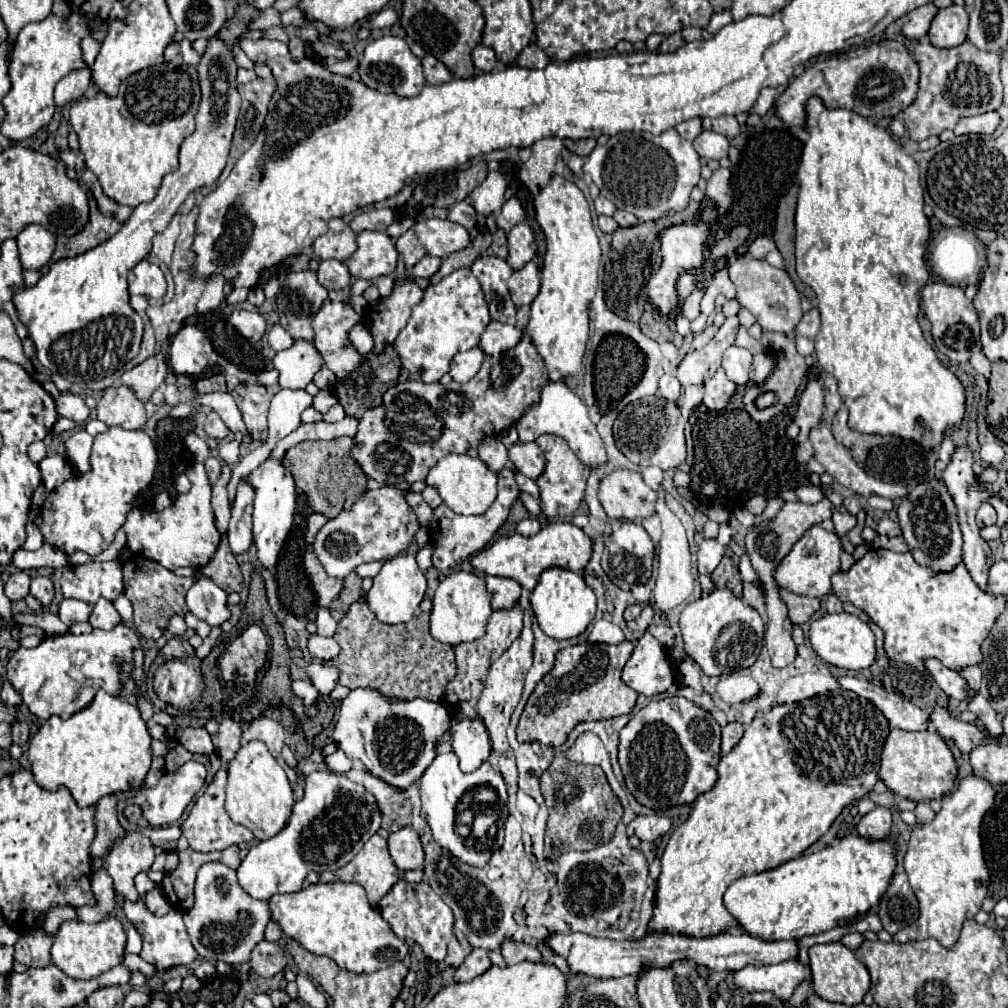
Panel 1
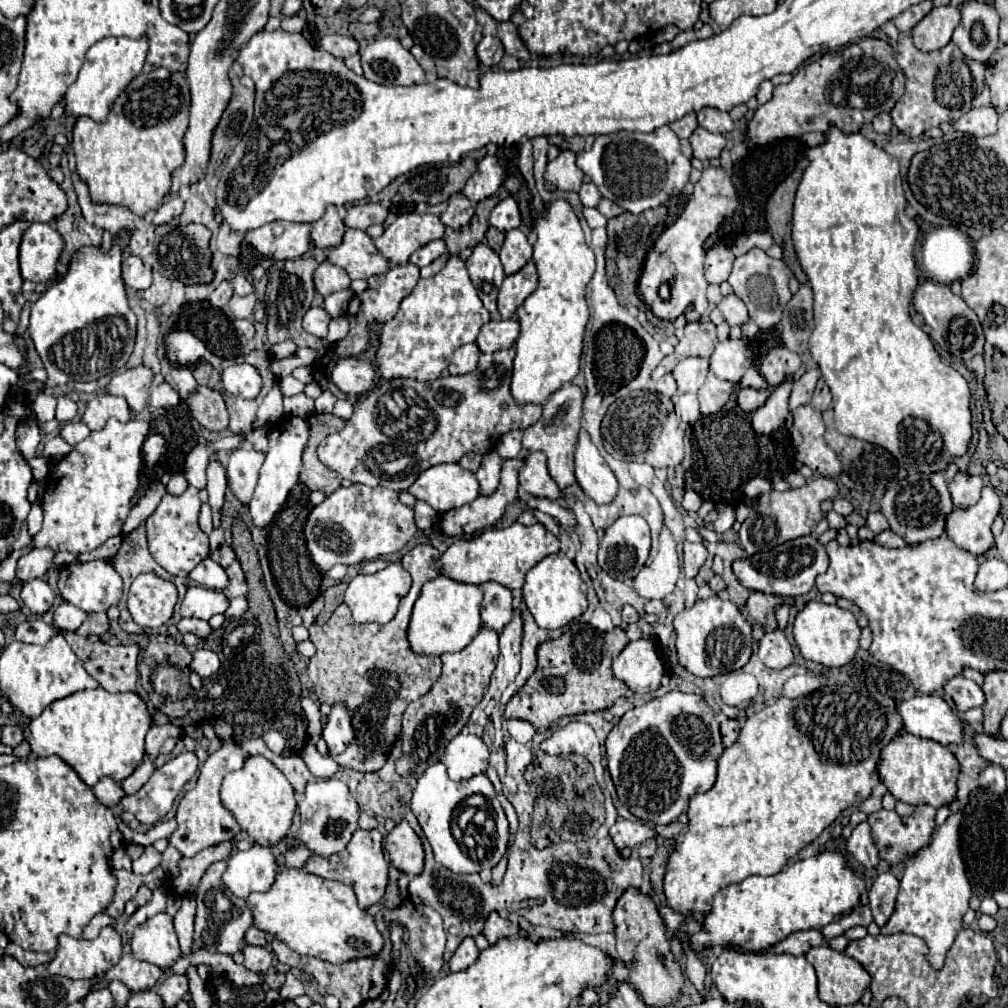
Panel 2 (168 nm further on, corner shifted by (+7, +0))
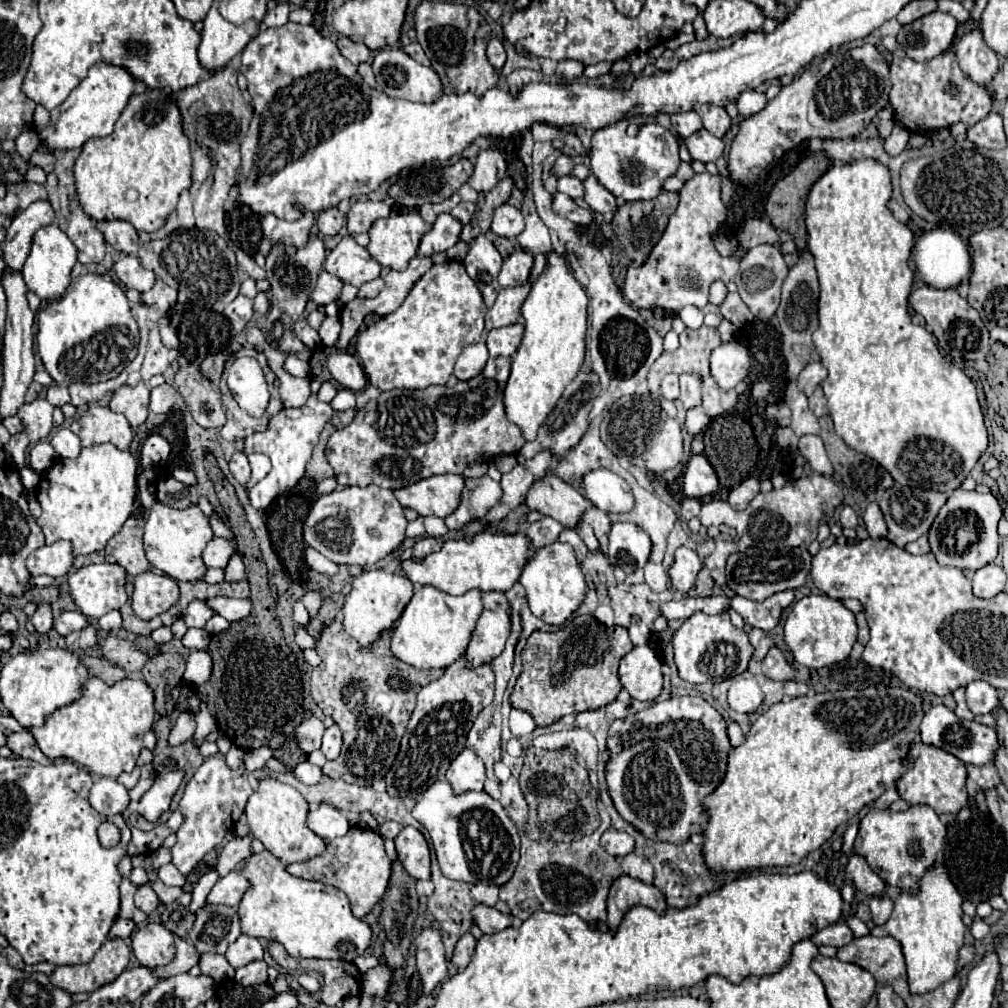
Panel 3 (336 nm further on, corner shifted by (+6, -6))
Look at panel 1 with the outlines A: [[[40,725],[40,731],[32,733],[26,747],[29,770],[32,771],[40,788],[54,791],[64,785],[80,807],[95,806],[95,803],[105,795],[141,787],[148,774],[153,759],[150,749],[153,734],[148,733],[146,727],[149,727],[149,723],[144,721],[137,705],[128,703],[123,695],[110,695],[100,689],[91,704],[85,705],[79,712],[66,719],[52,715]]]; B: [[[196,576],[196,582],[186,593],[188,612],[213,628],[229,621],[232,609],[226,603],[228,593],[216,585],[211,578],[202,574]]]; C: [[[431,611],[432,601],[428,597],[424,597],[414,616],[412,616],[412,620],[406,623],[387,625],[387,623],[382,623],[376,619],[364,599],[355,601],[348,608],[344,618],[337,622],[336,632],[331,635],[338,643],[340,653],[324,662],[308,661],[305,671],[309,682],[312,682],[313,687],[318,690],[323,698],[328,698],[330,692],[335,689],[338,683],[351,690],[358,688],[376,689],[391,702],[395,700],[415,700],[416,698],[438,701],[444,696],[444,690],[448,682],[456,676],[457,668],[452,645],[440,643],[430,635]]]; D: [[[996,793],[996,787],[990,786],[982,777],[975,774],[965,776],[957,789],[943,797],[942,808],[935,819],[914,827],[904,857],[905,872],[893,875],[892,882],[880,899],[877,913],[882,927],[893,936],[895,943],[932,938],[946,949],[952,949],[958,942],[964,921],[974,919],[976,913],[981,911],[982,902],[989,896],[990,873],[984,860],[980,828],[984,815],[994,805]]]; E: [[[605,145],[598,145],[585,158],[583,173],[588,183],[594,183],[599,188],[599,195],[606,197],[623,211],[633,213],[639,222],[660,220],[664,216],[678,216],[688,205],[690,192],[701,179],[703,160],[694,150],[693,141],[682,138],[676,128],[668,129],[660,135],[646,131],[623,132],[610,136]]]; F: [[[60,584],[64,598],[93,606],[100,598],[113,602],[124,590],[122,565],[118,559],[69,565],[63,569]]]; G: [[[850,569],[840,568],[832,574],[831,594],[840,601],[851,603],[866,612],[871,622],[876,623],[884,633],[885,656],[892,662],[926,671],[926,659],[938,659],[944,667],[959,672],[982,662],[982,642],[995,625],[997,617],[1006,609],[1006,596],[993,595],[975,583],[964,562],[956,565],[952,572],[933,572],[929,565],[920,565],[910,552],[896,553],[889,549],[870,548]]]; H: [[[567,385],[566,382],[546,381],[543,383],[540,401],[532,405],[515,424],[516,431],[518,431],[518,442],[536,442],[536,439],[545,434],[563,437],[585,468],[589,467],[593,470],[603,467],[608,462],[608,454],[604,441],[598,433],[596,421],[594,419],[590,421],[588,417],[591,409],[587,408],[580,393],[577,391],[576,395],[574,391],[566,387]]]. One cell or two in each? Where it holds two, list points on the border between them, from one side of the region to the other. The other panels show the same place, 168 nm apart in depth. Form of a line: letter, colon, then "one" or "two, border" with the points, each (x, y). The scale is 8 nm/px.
A: one
B: one
C: two, border (323, 664), (332, 666), (337, 671), (337, 682)
D: two, border (905, 871), (908, 884), (917, 901), (918, 913), (913, 923), (904, 926), (892, 935)
E: one
F: one
G: one
H: one

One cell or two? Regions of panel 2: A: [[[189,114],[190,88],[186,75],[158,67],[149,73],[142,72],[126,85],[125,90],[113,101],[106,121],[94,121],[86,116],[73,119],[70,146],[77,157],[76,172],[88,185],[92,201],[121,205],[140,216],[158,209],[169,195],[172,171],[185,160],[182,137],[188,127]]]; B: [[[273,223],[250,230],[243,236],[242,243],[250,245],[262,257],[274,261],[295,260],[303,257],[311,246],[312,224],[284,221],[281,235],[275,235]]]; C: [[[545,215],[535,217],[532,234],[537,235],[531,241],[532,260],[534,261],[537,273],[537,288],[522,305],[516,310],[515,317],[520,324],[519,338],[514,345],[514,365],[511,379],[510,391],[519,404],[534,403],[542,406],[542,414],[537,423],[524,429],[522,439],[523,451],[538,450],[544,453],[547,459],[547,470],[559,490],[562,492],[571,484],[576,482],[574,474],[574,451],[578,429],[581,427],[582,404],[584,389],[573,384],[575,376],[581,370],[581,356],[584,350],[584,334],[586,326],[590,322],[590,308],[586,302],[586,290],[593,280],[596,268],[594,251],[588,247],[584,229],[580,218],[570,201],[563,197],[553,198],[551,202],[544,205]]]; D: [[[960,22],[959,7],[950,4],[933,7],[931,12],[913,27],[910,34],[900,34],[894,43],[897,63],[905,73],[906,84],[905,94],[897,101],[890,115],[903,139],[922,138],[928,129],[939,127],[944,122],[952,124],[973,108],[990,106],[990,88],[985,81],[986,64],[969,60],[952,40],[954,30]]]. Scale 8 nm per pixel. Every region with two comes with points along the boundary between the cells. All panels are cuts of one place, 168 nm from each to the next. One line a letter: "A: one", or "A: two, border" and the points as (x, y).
A: one
B: one
C: two, border (572, 383), (563, 383), (542, 405)
D: two, border (910, 34), (912, 42), (918, 48), (927, 51), (941, 48), (952, 40)

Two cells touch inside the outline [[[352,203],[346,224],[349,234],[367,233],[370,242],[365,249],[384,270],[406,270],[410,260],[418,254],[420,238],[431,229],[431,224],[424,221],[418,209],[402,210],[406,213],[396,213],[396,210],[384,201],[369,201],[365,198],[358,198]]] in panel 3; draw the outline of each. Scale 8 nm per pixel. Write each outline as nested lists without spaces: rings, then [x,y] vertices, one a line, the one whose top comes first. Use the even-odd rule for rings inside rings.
[[[358,198],[352,203],[346,224],[349,234],[367,233],[376,219],[389,217],[393,211],[384,201]]]
[[[418,209],[402,211],[406,213],[396,213],[396,210],[393,210],[389,217],[376,219],[370,226],[370,230],[367,231],[370,242],[365,249],[372,259],[380,263],[384,270],[406,270],[410,260],[418,254],[420,238],[431,229],[431,224],[424,221],[418,213]]]

